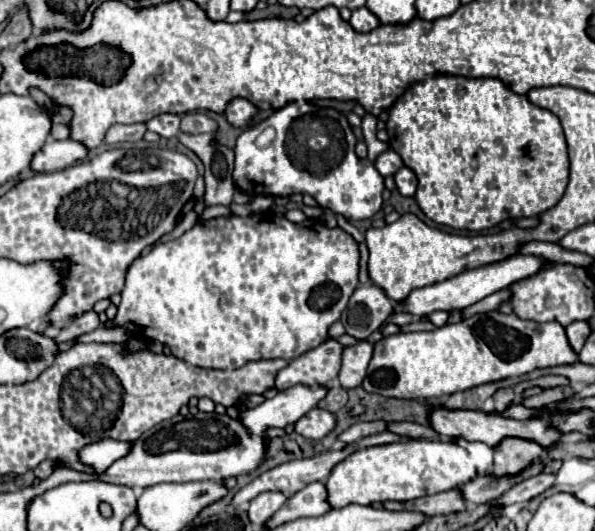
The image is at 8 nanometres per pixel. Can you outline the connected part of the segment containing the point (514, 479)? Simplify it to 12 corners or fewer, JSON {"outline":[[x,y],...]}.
{"outline":[[534,462],[518,474],[476,476],[460,486],[468,508],[490,502],[544,470]]}

